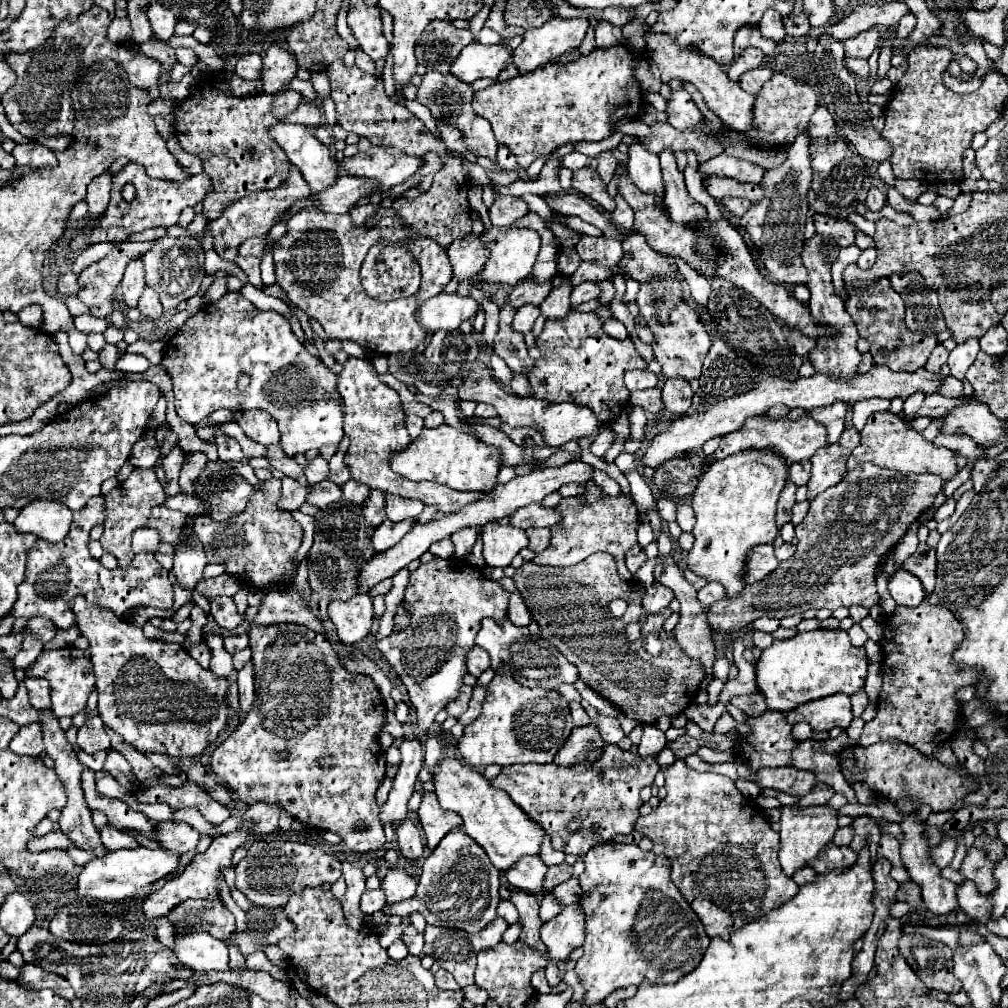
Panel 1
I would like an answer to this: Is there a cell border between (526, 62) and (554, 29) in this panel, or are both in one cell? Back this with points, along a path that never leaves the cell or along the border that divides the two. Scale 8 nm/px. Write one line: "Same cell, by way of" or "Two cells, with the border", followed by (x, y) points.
Same cell, by way of (541, 48)

